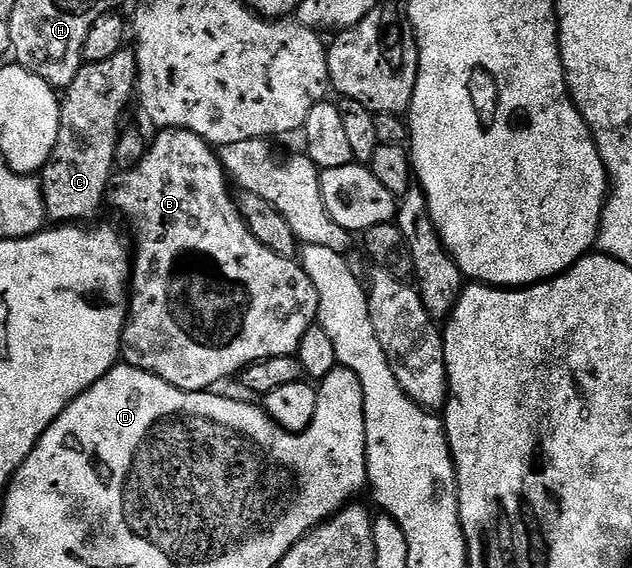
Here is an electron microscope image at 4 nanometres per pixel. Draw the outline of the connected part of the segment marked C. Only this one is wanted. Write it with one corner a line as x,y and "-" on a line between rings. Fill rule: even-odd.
124,47
108,60
84,63
62,92
57,145
53,145
53,153
41,172
43,204
52,224
86,224
108,202
111,181
117,171
115,154
124,126
123,114
133,103
138,77
134,50

